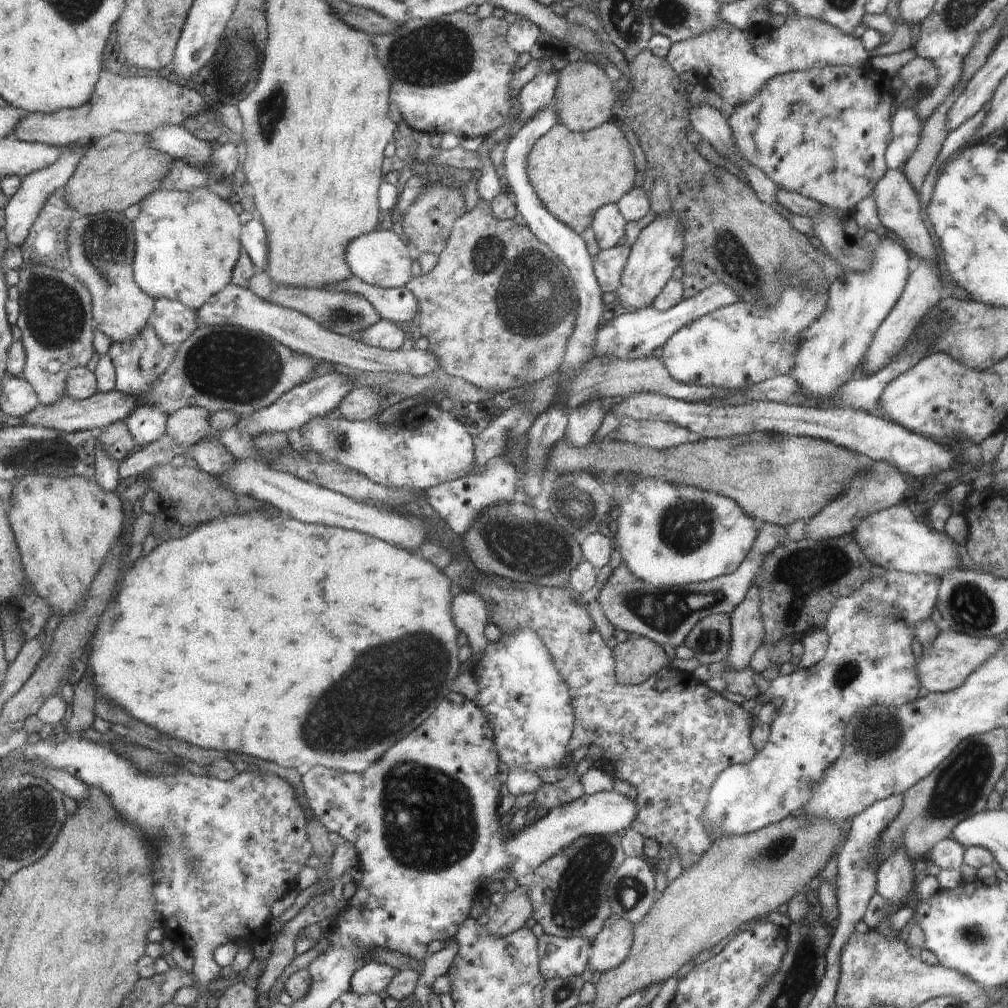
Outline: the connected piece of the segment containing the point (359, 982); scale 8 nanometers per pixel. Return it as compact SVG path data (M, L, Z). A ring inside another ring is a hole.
M364 963L352 974L351 990L360 995L380 993L388 987L397 972L394 966L388 964Z

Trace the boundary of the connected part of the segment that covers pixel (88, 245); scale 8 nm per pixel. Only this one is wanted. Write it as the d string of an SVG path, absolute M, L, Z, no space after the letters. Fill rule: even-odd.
M104 212L81 216L70 228L70 271L88 286L93 296L98 329L114 342L132 342L151 322L157 300L146 294L135 278L137 231L124 213Z

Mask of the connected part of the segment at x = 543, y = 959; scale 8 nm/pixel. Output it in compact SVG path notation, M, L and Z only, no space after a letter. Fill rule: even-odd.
M543 934L538 942L539 969L544 980L582 976L590 965L591 943L588 938Z

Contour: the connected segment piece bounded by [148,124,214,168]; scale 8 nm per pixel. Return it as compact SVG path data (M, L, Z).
M170 124L166 128L156 128L154 132L148 134L152 148L166 152L175 159L182 158L185 162L190 162L198 168L206 168L212 162L214 146L206 140L196 138L184 126Z

